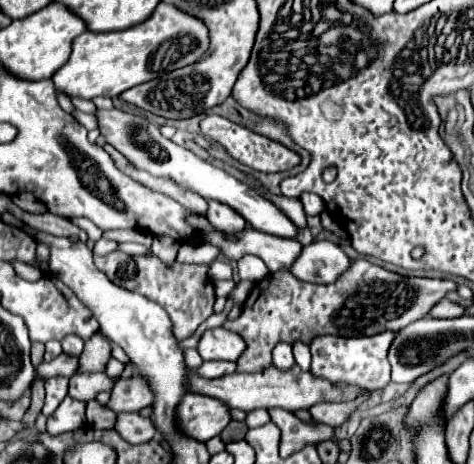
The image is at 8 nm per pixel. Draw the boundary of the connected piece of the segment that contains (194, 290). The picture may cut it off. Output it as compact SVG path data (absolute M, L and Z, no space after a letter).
M113 251L109 255L95 257L95 265L103 273L107 273L113 283L117 283L129 291L137 291L143 297L159 303L167 311L167 315L173 323L173 337L177 341L191 337L197 331L197 327L213 313L215 289L207 275L209 265L187 265L187 263L179 263L179 261L175 261L173 265L165 265L153 253L131 257L121 251Z

